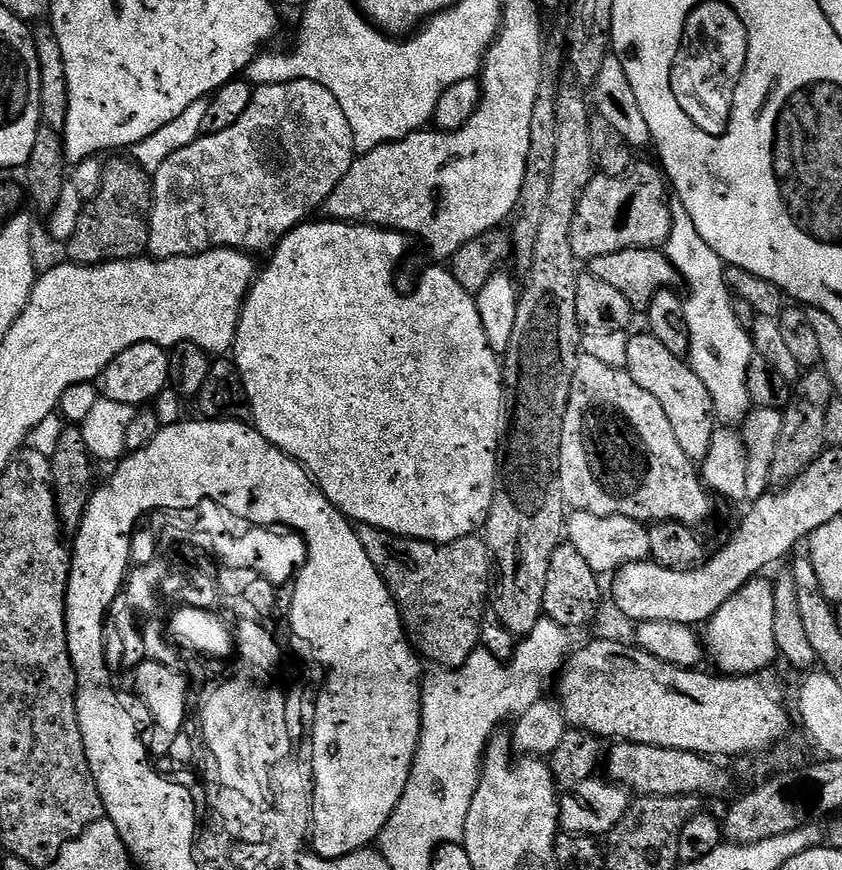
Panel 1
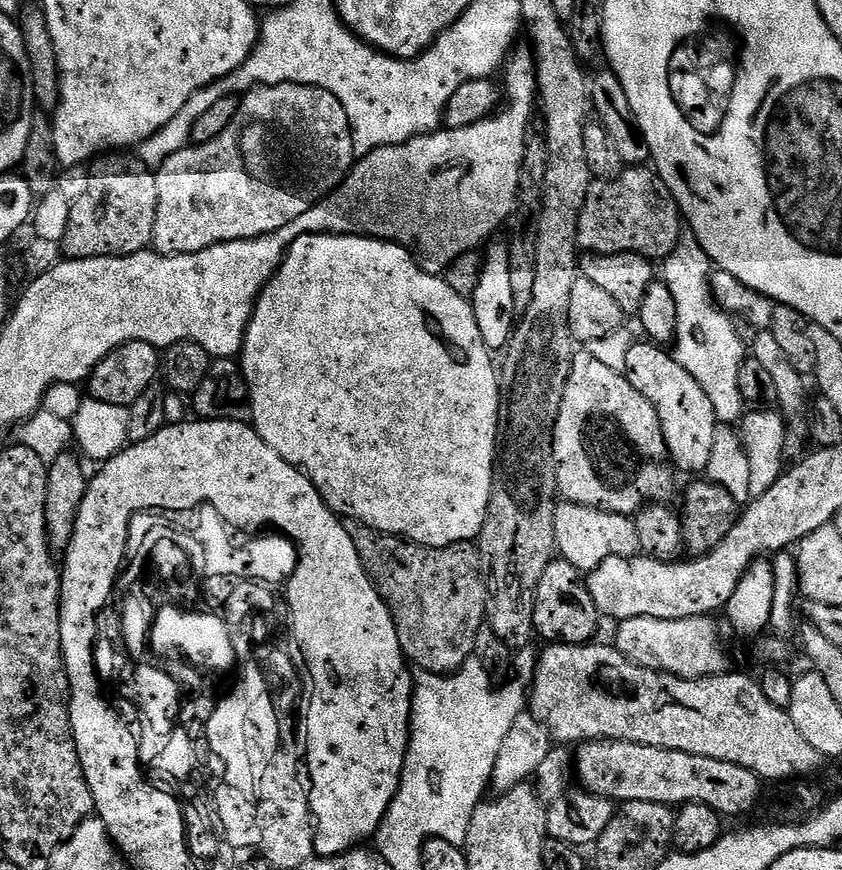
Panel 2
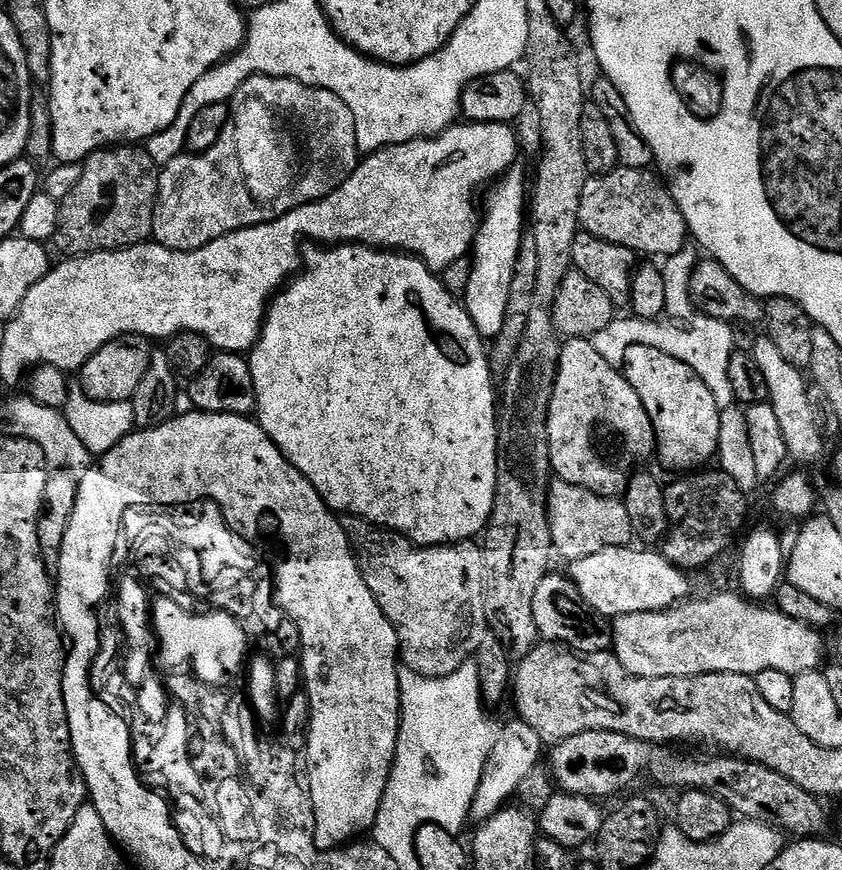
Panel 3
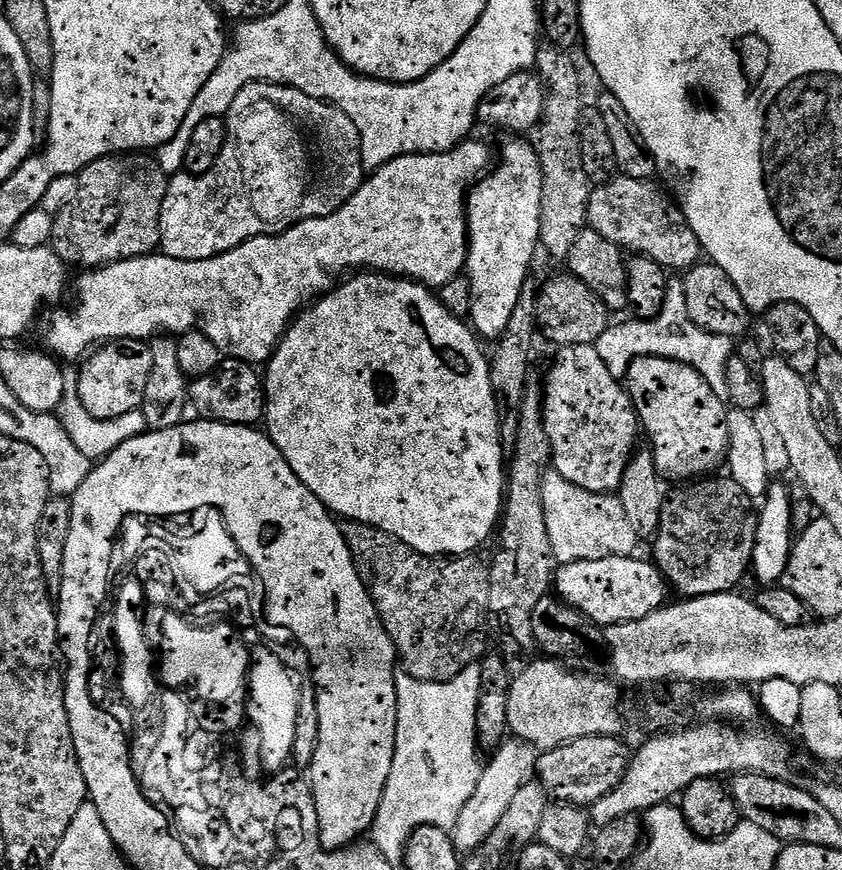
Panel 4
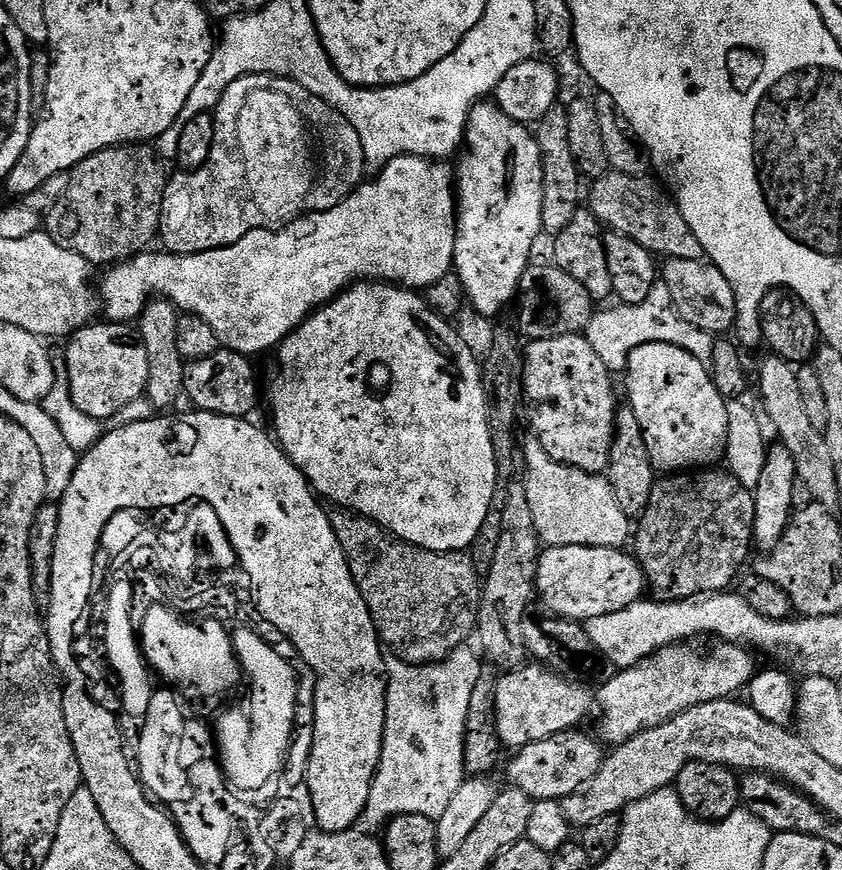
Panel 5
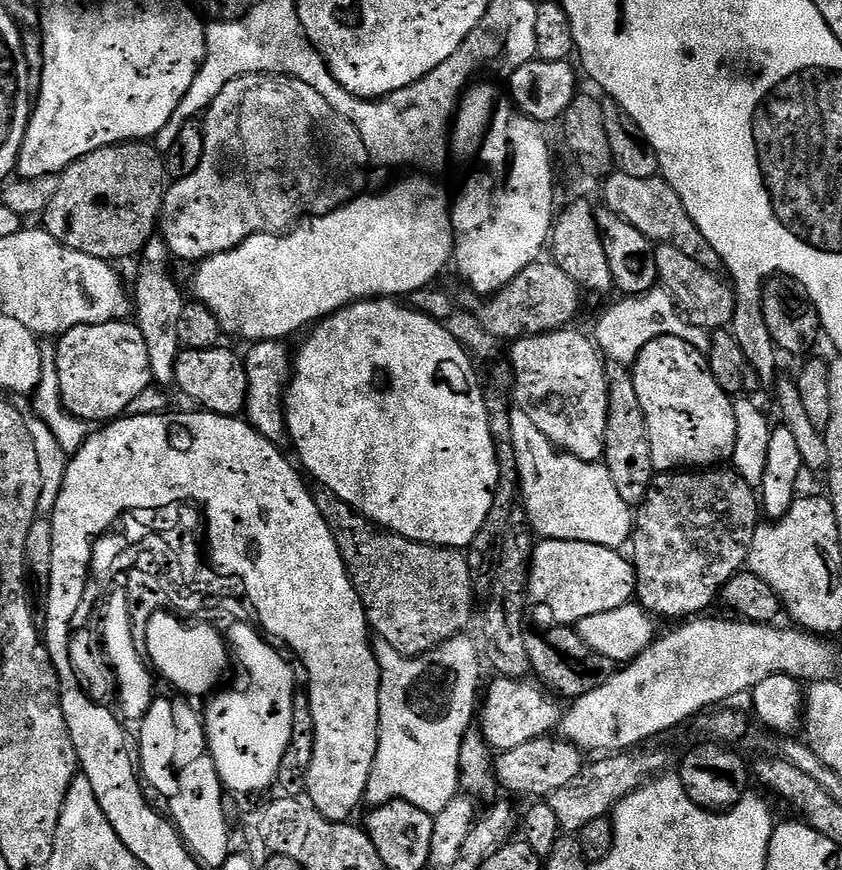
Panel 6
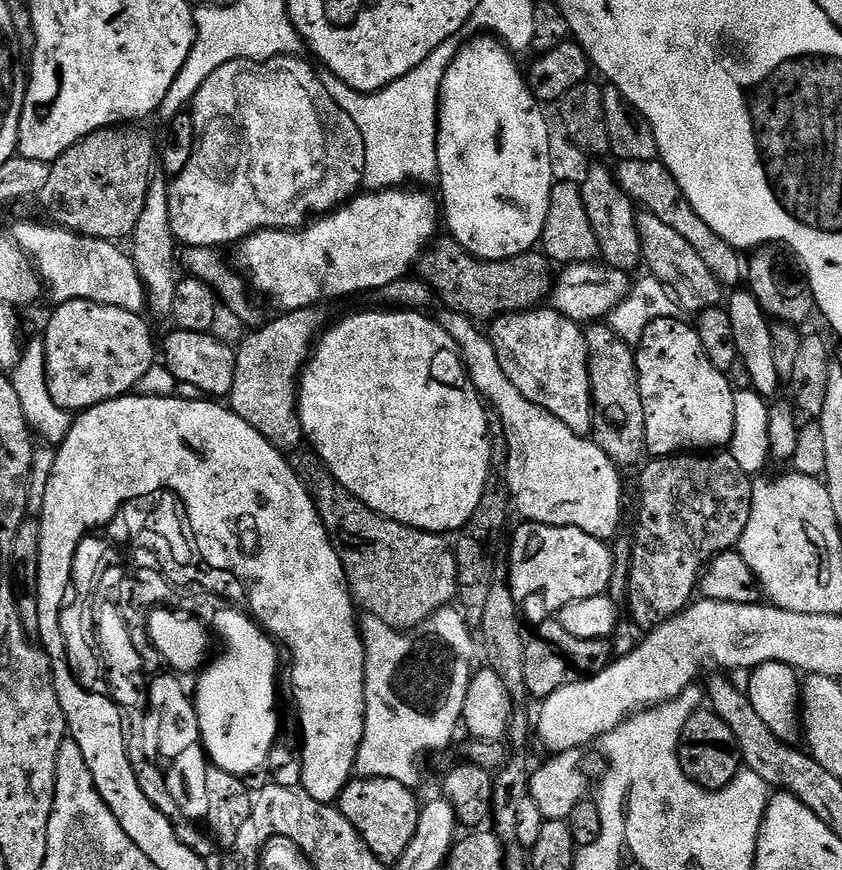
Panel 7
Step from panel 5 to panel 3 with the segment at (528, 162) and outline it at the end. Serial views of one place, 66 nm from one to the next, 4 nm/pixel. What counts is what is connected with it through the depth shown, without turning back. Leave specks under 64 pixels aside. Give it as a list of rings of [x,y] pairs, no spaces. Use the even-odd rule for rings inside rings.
[[[520,166],[509,168],[487,189],[487,192],[488,201],[485,204],[483,201],[482,215],[479,217],[476,229],[476,239],[473,240],[470,249],[471,272],[462,303],[470,314],[478,334],[484,337],[485,341],[491,342],[498,334],[502,334],[502,326],[506,322],[506,310],[510,306],[510,282],[514,282],[514,266],[518,262],[520,243],[524,241],[526,235],[526,194],[524,198],[523,170],[520,169]]]

